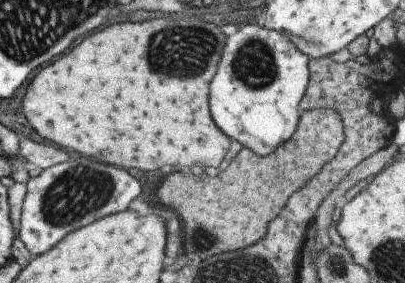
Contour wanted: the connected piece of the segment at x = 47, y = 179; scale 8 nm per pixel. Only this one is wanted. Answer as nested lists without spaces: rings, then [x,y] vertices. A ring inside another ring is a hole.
[[[71,158],[63,164],[43,169],[39,176],[28,181],[18,238],[25,243],[31,256],[37,257],[58,244],[63,236],[78,230],[79,226],[83,227],[87,222],[103,218],[111,212],[125,210],[139,194],[139,180],[135,180],[127,170],[97,162],[93,158]]]

